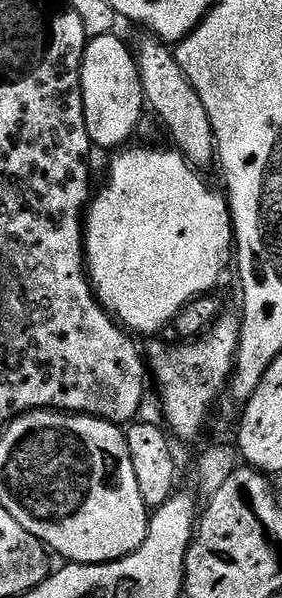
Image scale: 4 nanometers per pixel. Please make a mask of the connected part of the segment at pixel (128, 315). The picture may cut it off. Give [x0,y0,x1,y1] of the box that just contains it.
[85,145,235,337]

